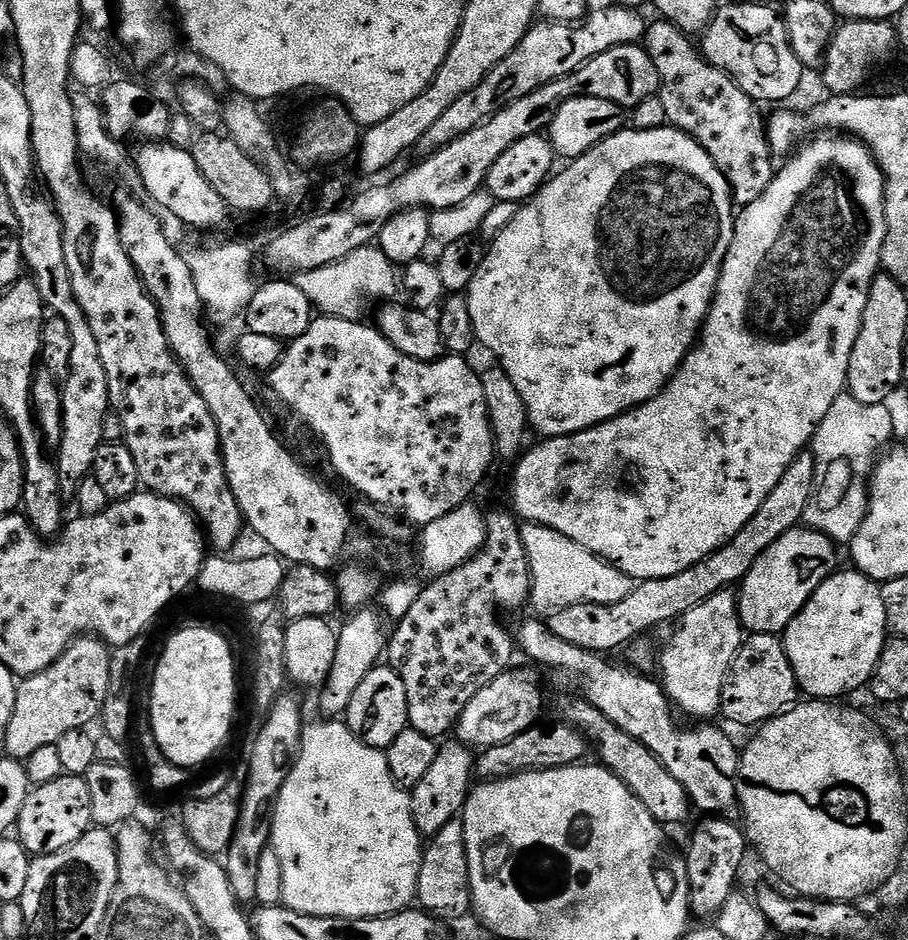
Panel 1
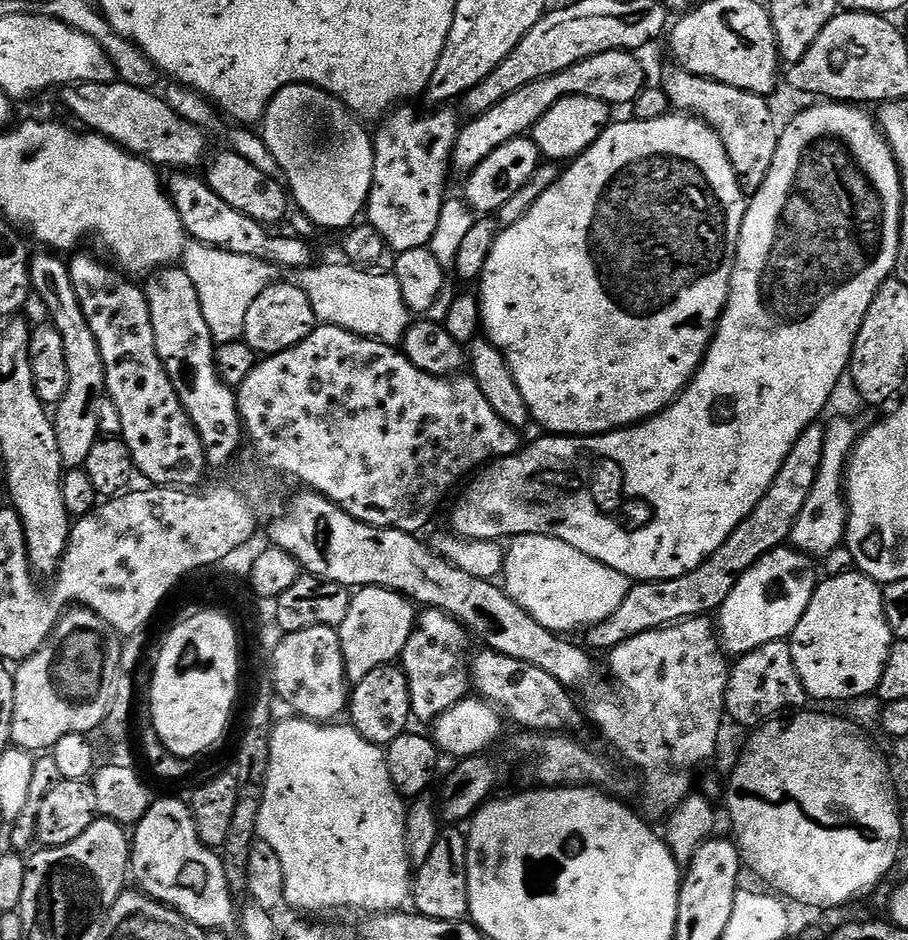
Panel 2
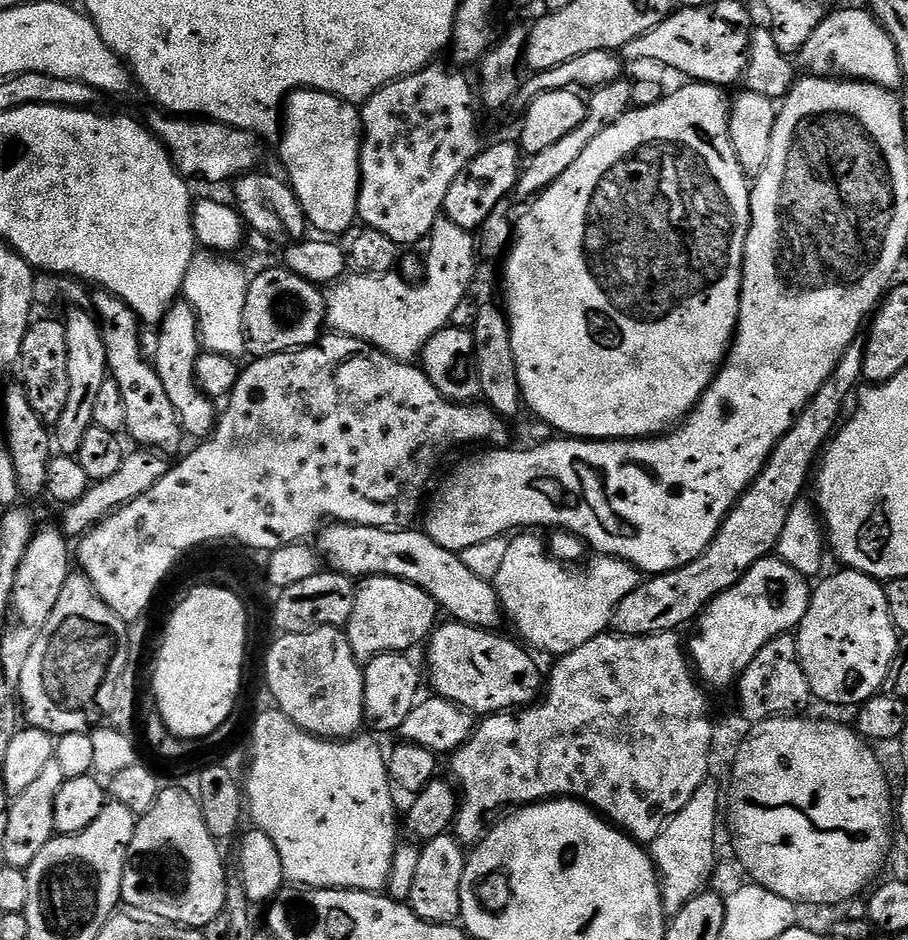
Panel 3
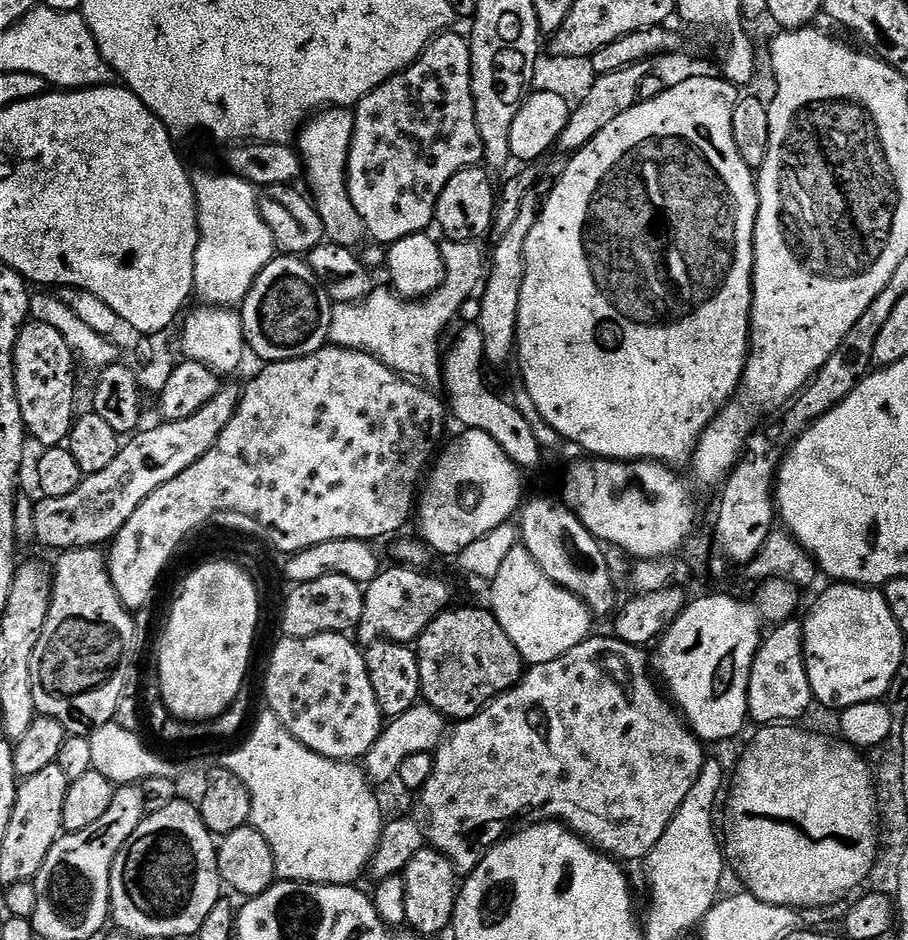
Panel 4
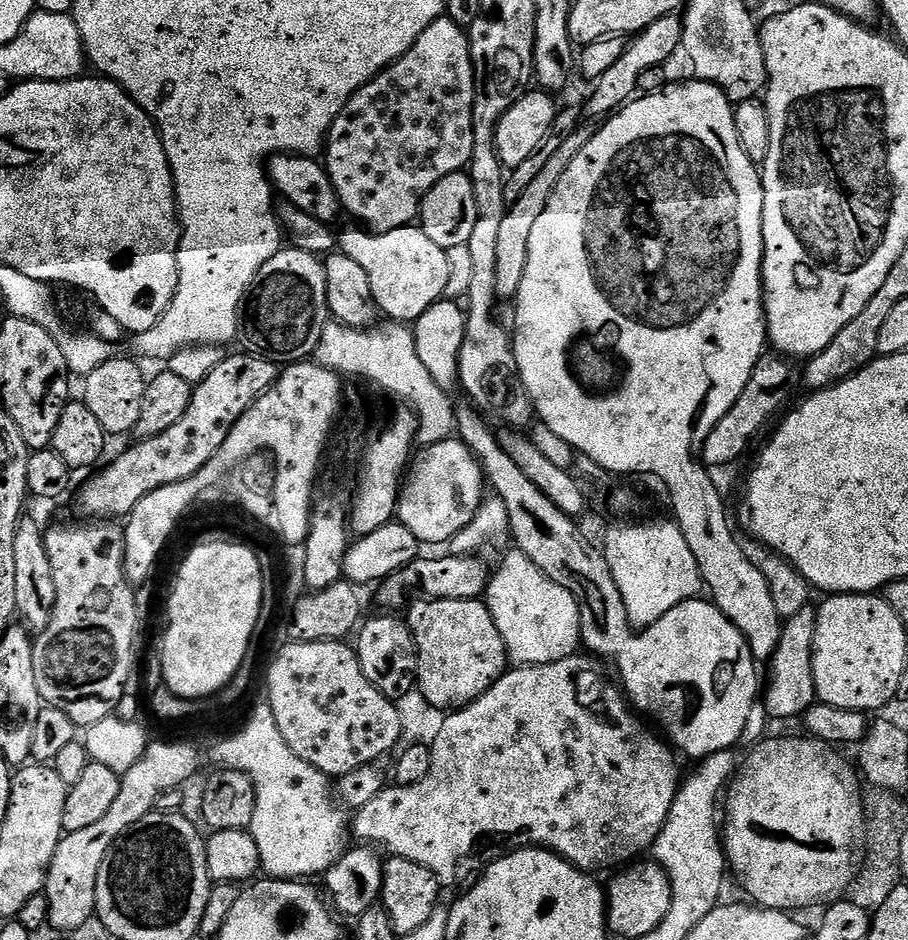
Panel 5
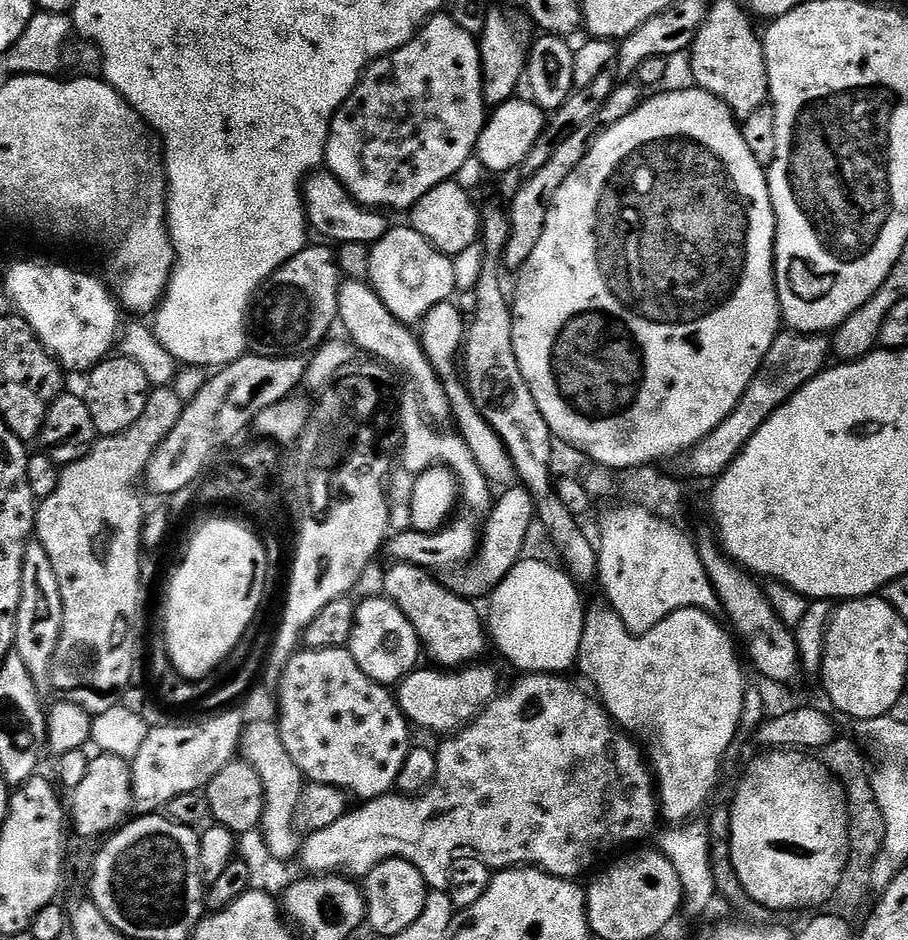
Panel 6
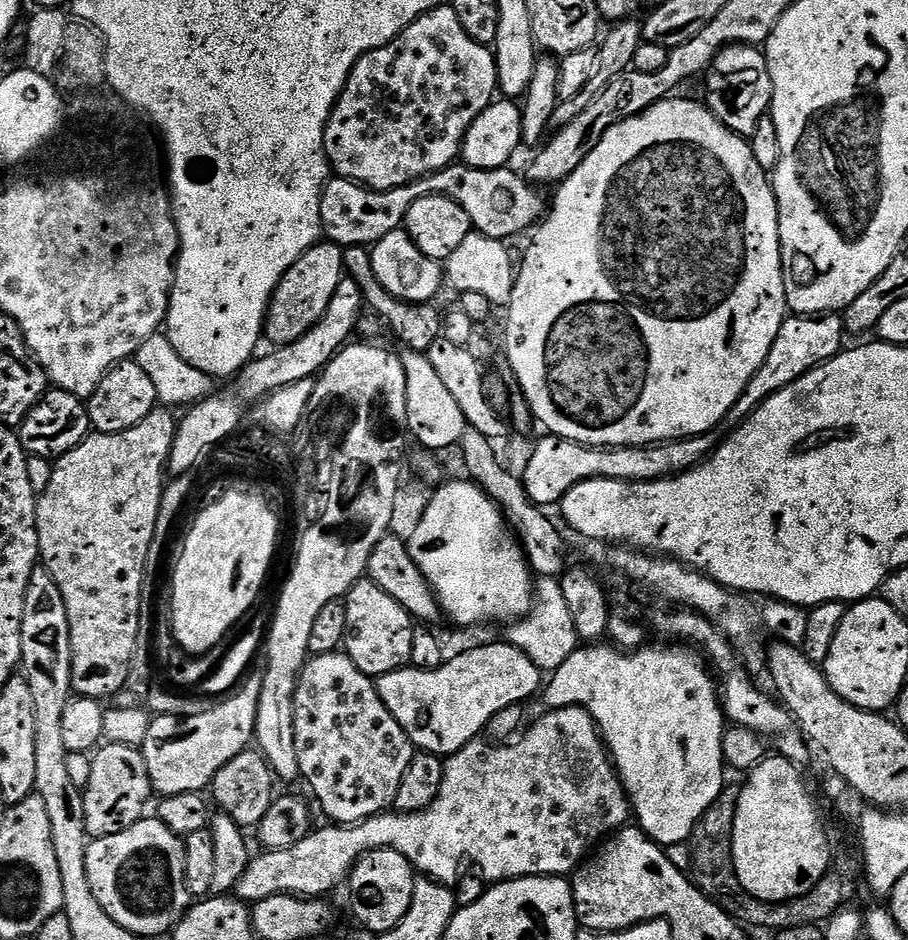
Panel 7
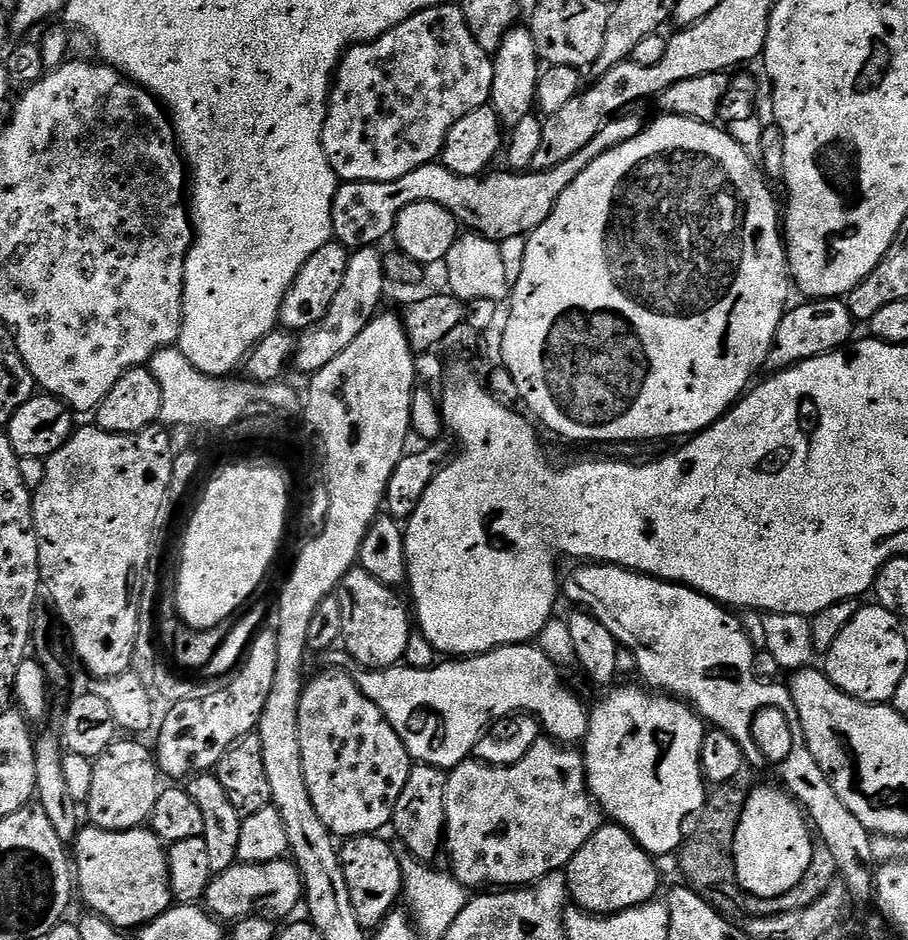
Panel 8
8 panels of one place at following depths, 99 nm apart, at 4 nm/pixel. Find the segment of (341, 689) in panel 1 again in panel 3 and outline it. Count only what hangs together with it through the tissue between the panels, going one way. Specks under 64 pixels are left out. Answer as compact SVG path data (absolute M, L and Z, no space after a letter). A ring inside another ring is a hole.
M369 576L359 581L354 598L354 614L350 614L346 631L350 650L354 650L357 660L367 662L376 656L387 652L398 652L401 654L411 653L415 644L423 645L431 637L437 627L438 609L435 602L418 586L414 586L405 580L399 580L393 576Z

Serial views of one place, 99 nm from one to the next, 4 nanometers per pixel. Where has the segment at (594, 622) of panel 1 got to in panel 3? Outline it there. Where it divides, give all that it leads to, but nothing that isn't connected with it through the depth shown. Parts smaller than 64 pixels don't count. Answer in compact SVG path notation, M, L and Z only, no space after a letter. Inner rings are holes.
M854 343L846 349L838 366L834 366L834 374L822 382L822 390L810 398L808 405L798 414L794 426L790 426L778 446L774 446L756 481L728 511L728 517L722 522L708 549L694 562L675 572L645 579L633 592L626 594L622 602L618 602L610 625L615 635L652 636L656 632L683 629L683 624L691 625L711 600L733 588L748 573L750 566L765 559L775 549L782 526L786 526L786 518L790 518L790 510L805 495L804 487L807 484L809 487L810 477L845 415L844 407L852 391L853 396L857 391L856 383L864 380L863 361L863 343Z

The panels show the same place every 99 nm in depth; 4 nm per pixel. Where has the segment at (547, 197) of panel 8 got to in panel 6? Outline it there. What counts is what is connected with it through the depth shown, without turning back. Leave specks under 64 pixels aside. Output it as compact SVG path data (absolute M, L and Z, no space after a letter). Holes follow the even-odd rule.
M317 170L304 181L302 189L304 207L308 210L308 222L313 233L325 236L333 245L339 246L344 243L360 243L373 246L389 232L390 222L383 211L367 208L360 204L338 182L334 173L327 170Z

